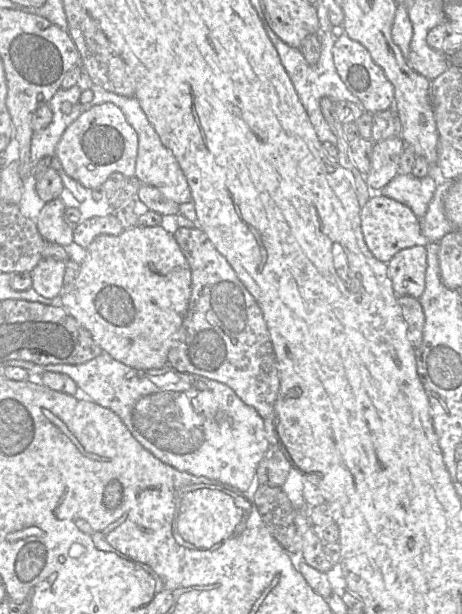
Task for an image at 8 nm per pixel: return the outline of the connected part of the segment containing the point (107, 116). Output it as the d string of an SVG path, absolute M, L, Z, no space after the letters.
M111 102L95 105L81 114L67 127L56 146L56 154L65 173L91 190L100 188L110 174L114 172L119 172L126 178L135 176L137 151L138 136L136 131L128 123L121 109Z

